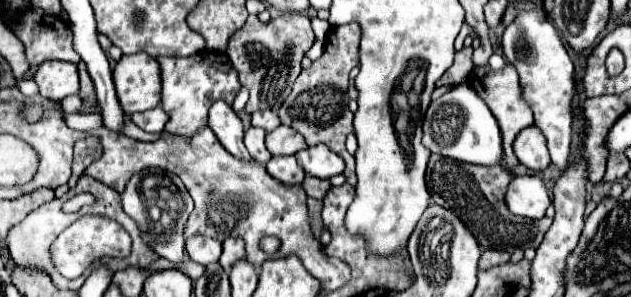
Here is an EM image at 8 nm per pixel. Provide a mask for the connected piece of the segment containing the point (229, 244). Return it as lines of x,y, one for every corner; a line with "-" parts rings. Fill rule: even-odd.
226,239
224,241
224,251
222,251
222,257
220,257
220,265
224,267
224,271
230,271
232,265
236,261
244,259
244,243
242,239

